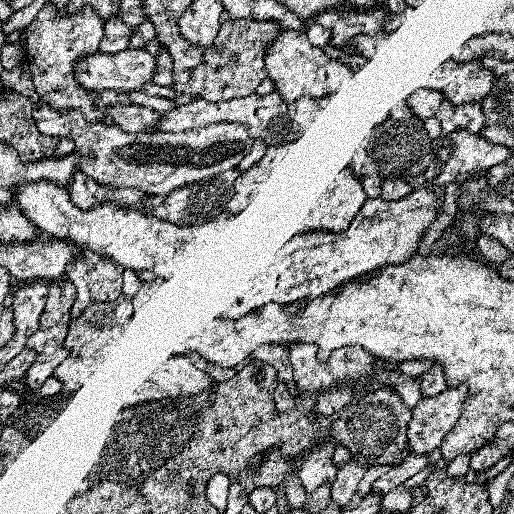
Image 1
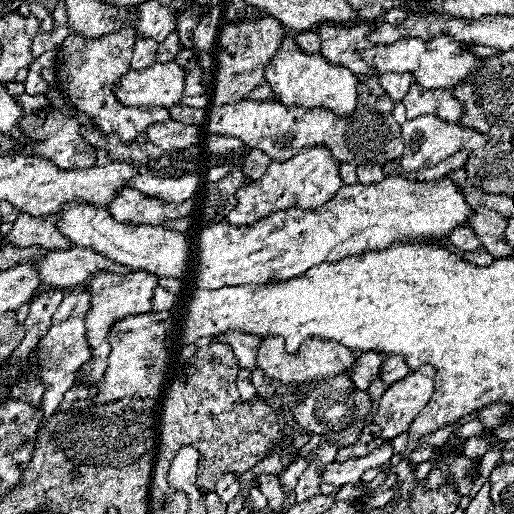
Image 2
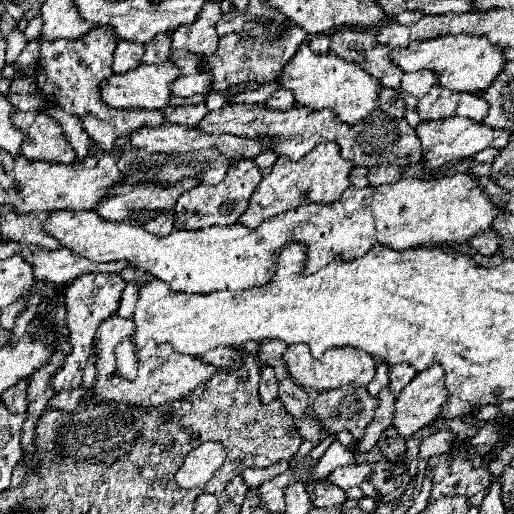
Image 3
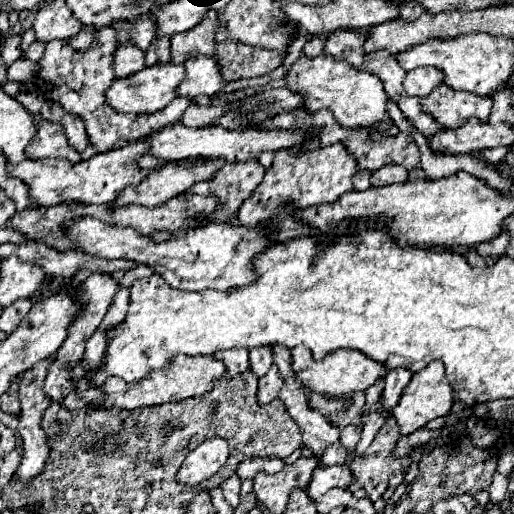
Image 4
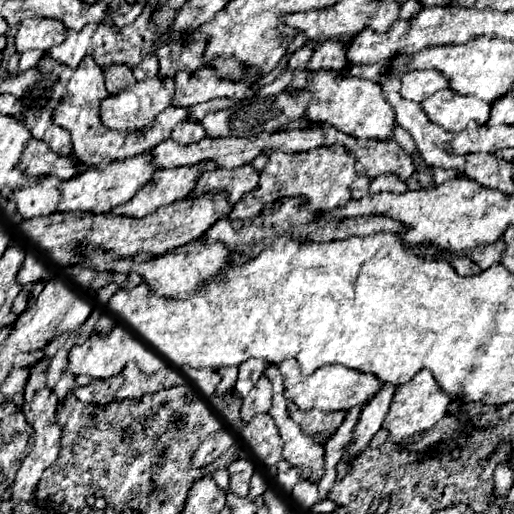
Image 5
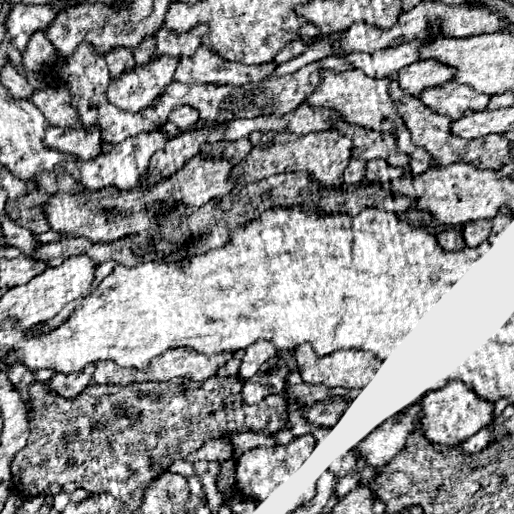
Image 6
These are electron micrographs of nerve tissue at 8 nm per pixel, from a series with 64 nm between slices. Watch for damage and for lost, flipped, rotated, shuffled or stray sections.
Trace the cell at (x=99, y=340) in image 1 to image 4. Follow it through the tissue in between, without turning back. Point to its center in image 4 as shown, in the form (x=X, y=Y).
(x=190, y=376)

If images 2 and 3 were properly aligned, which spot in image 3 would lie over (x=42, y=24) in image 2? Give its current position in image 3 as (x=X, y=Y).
(x=24, y=22)

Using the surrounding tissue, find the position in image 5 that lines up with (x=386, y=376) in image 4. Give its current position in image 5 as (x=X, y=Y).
(x=374, y=389)

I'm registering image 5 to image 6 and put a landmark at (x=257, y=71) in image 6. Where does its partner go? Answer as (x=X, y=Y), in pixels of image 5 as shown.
(x=257, y=87)

